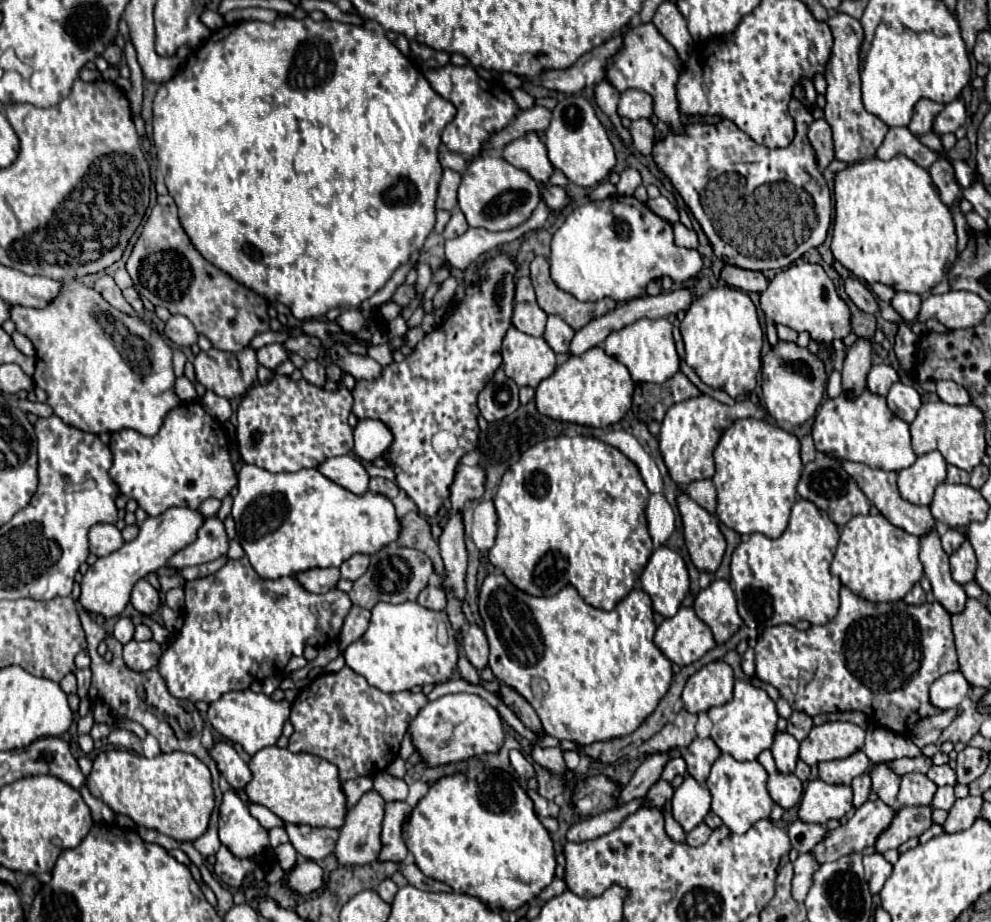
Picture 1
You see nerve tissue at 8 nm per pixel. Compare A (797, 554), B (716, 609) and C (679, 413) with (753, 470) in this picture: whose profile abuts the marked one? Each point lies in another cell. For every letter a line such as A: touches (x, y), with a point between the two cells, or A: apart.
A: touches (783, 531)
B: apart
C: touches (720, 438)

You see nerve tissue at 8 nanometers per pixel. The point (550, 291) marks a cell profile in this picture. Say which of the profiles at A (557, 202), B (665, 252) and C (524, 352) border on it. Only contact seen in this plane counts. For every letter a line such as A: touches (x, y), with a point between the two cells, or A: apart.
A: apart
B: touches (563, 289)
C: apart

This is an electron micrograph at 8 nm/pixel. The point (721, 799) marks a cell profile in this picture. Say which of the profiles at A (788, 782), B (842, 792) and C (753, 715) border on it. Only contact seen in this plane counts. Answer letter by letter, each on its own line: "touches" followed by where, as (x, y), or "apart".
A: touches (767, 781)
B: apart
C: touches (737, 759)

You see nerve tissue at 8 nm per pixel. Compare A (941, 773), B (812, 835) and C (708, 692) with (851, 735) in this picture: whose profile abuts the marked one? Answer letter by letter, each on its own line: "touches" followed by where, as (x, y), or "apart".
A: apart
B: apart
C: apart

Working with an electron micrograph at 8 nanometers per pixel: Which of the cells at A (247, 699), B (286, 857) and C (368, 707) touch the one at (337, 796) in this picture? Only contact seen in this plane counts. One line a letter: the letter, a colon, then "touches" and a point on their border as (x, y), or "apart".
A: touches (261, 749)
B: apart
C: touches (319, 757)

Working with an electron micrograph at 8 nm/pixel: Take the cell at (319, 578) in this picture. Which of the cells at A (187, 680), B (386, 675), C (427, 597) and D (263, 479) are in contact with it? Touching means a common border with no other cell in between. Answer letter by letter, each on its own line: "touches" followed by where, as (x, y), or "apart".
A: touches (313, 591)
B: apart
C: apart
D: touches (316, 567)

